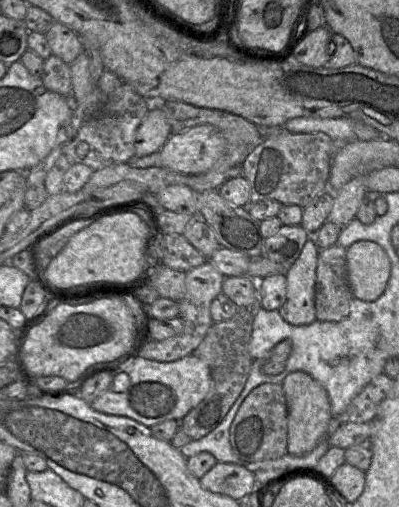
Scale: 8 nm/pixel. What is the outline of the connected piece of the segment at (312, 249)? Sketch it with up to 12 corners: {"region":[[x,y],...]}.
{"region":[[310,238],[286,272],[278,310],[291,325],[316,319],[319,249]]}

